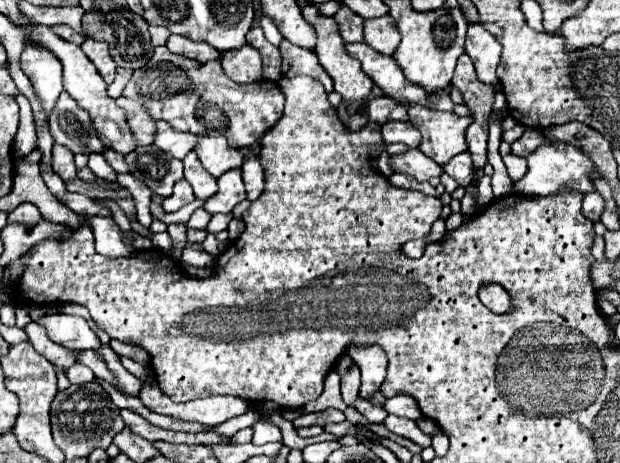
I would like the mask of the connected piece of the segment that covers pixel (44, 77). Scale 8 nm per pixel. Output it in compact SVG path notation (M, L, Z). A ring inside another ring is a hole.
M33 43L25 45L19 61L21 61L23 73L31 79L37 95L41 97L45 111L51 113L59 93L63 91L61 61L51 51Z

